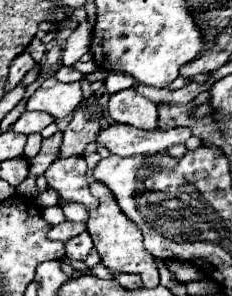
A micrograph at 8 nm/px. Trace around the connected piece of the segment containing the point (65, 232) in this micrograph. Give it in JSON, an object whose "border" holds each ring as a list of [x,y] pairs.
{"border":[[[63,222],[59,226],[53,226],[47,234],[49,240],[59,240],[59,242],[67,242],[69,238],[81,234],[85,230],[85,224],[77,224],[77,222]]]}

